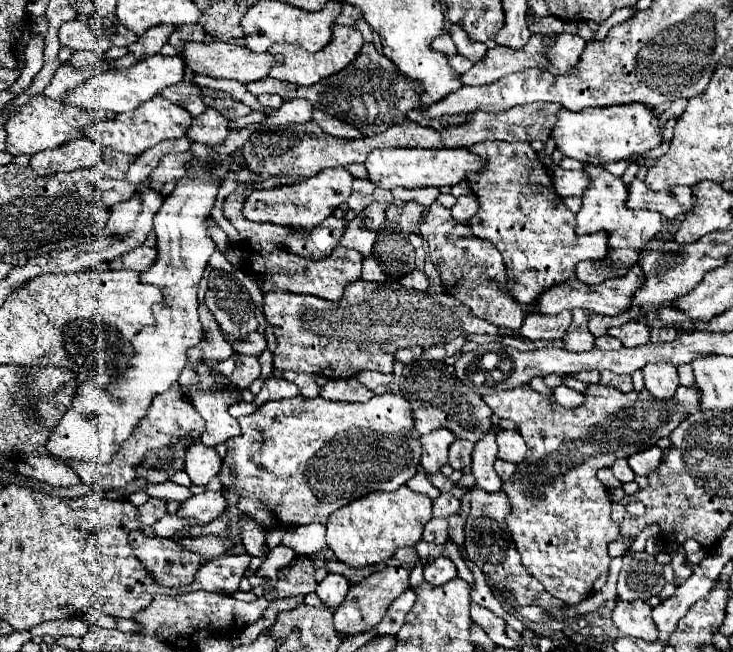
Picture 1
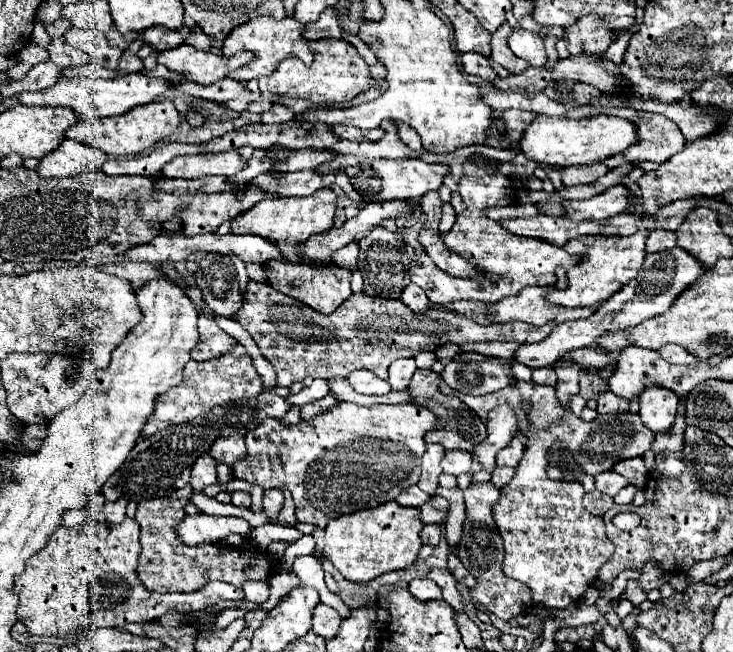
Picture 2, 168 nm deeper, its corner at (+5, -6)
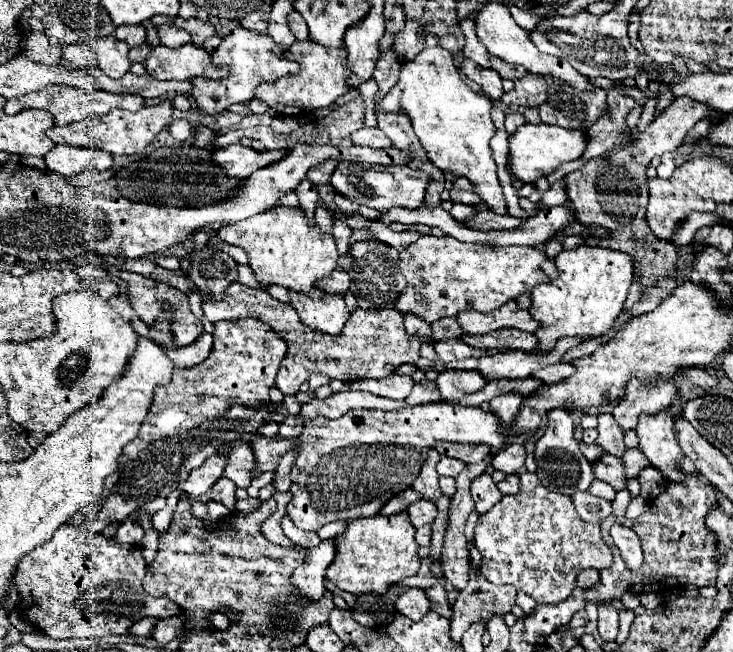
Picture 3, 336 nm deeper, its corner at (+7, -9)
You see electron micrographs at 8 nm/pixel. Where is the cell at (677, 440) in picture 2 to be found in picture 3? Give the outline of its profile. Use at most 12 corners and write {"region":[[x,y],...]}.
{"region":[[641,448],[623,454],[627,478],[637,476],[647,464]]}

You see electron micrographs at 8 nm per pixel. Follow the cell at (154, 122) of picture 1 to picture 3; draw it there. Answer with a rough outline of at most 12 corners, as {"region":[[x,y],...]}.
{"region":[[163,101],[53,126],[55,144],[143,152],[173,122]]}

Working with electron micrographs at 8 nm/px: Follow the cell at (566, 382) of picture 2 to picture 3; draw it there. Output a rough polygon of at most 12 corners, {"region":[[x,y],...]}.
{"region":[[547,412],[535,444],[547,490],[573,496],[595,480],[573,438],[573,412]]}

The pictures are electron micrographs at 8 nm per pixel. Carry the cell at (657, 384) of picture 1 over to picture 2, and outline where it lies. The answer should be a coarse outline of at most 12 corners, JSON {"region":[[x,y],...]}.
{"region":[[645,389],[639,415],[653,433],[673,431],[679,397]]}

